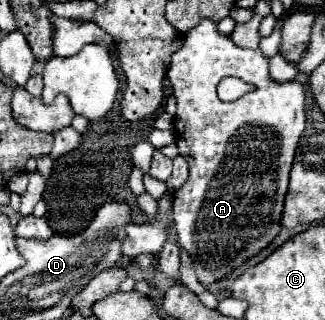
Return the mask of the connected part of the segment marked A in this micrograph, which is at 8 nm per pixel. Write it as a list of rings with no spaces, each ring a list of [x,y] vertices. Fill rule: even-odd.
[[[203,19],[183,39],[183,47],[173,55],[167,73],[177,99],[175,143],[179,145],[179,155],[189,165],[189,179],[173,195],[173,223],[181,247],[191,255],[197,281],[209,287],[261,253],[281,231],[289,171],[305,129],[305,87],[295,81],[271,81],[269,59],[259,49],[241,49],[229,37],[219,35],[211,19]],[[225,77],[237,77],[253,85],[253,89],[237,101],[225,103],[217,97],[217,85]]]

